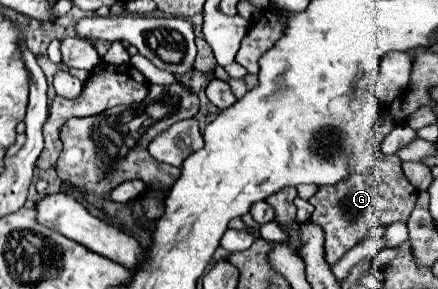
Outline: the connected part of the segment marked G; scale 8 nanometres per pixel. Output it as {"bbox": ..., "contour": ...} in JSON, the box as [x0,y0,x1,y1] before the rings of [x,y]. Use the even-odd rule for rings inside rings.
{"bbox":[308,156,416,266],"contour":[[[390,156],[390,160],[378,160],[372,170],[354,172],[342,184],[318,188],[318,192],[308,200],[314,206],[314,214],[310,220],[314,224],[320,224],[326,232],[324,258],[328,266],[336,264],[350,248],[360,244],[374,226],[386,226],[398,220],[406,222],[416,204],[416,196],[416,188],[406,180],[398,156]]]}

